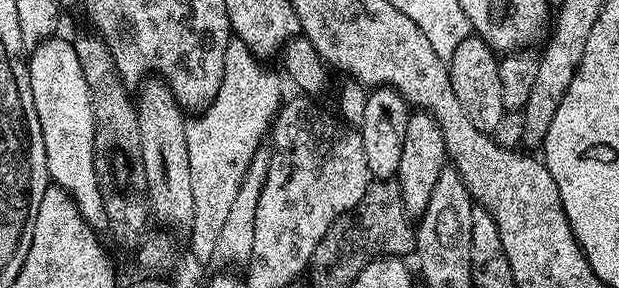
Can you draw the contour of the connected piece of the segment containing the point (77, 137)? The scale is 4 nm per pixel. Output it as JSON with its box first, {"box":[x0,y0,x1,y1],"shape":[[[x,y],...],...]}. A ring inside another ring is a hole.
{"box":[27,38,97,209],"shape":[[[48,38],[35,45],[27,60],[27,73],[33,90],[33,106],[45,138],[47,174],[52,185],[63,188],[80,209],[96,207],[97,185],[93,162],[93,114],[87,83],[77,58],[74,43]]]}

